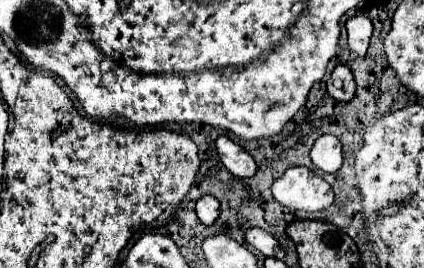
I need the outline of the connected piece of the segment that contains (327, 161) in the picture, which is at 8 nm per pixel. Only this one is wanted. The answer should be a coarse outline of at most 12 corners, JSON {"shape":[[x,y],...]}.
{"shape":[[319,136],[311,148],[313,164],[333,174],[341,168],[341,142]]}

